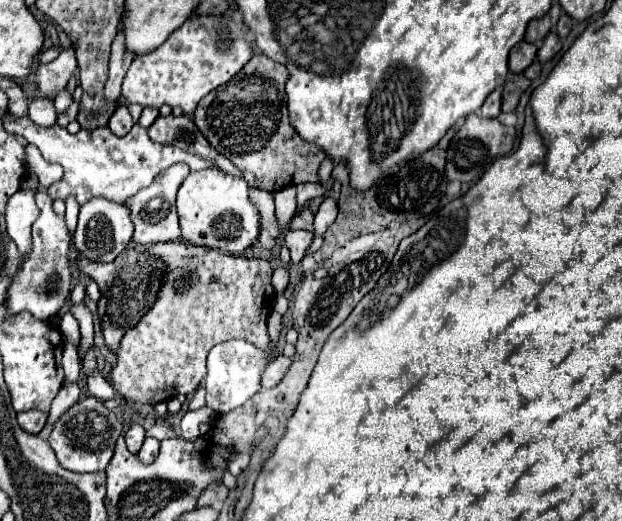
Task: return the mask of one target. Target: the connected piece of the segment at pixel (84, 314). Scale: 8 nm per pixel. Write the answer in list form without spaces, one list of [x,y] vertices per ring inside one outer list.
[[[82,304],[82,308],[70,308],[70,312],[76,316],[78,324],[80,324],[80,344],[78,344],[78,352],[80,352],[80,360],[84,360],[86,352],[92,348],[94,344],[94,328],[92,328],[92,314],[90,310]]]

